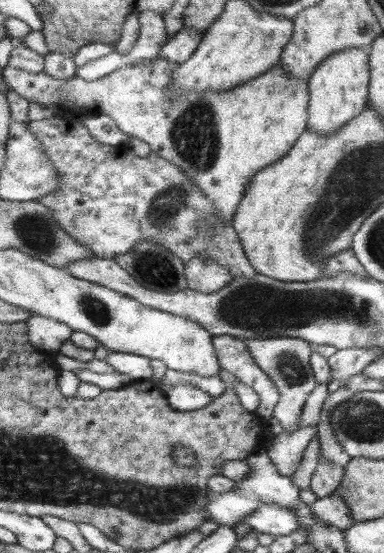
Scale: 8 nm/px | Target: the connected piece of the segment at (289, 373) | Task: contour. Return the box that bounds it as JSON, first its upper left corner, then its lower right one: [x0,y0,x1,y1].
[245,336,318,434]

